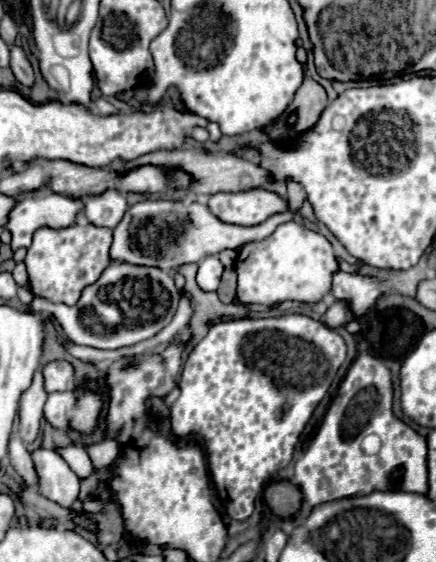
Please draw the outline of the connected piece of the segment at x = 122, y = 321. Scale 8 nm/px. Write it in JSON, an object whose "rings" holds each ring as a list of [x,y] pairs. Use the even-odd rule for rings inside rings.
{"rings":[[[114,261],[110,263],[104,273],[100,275],[100,279],[92,285],[88,285],[82,295],[80,301],[76,305],[64,305],[64,303],[50,303],[42,297],[34,297],[30,303],[32,311],[44,311],[44,315],[52,315],[56,317],[56,321],[62,325],[66,337],[76,343],[76,345],[88,345],[94,349],[120,349],[120,347],[130,347],[136,345],[148,337],[154,337],[160,329],[164,329],[178,307],[178,289],[174,287],[174,279],[158,269],[158,267],[138,267],[138,265],[128,265],[128,263],[120,263]]]}

